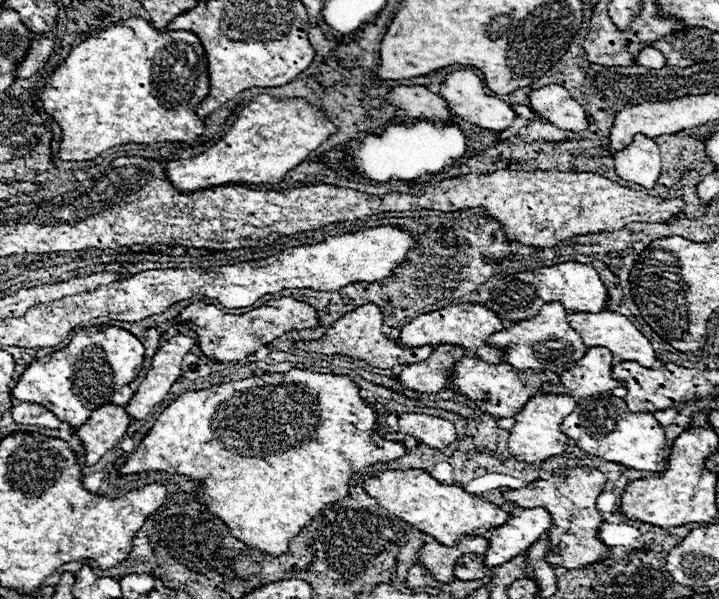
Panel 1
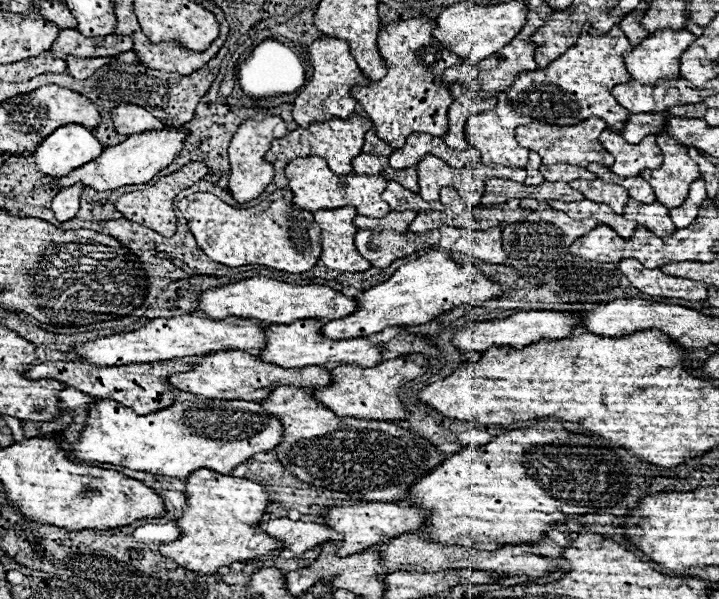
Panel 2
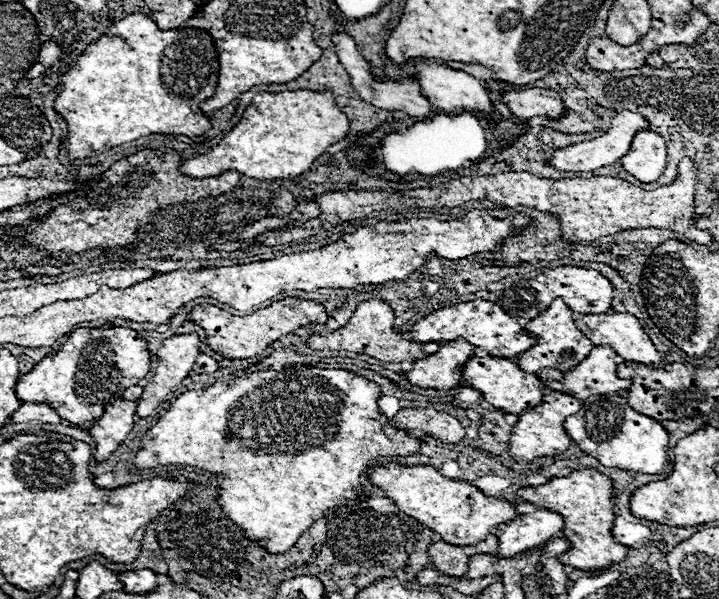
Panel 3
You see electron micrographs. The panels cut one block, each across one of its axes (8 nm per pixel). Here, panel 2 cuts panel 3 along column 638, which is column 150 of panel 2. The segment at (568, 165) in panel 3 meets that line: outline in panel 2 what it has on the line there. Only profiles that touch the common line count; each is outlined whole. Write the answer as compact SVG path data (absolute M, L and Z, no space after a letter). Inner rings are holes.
M120 104L110 112L112 124L116 128L118 134L124 136L132 136L132 134L140 134L146 130L160 130L166 124L162 124L160 120L156 120L150 112L146 112L143 107L135 104Z

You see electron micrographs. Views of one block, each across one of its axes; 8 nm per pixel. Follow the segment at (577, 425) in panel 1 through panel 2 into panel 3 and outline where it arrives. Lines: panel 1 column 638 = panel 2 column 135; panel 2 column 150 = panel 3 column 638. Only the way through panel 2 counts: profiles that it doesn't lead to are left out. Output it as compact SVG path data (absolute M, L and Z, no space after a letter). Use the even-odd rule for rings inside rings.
M590 396L582 400L580 412L564 422L568 436L588 456L594 456L608 468L620 468L636 474L668 474L672 470L668 458L668 432L660 422L638 414L622 396Z

